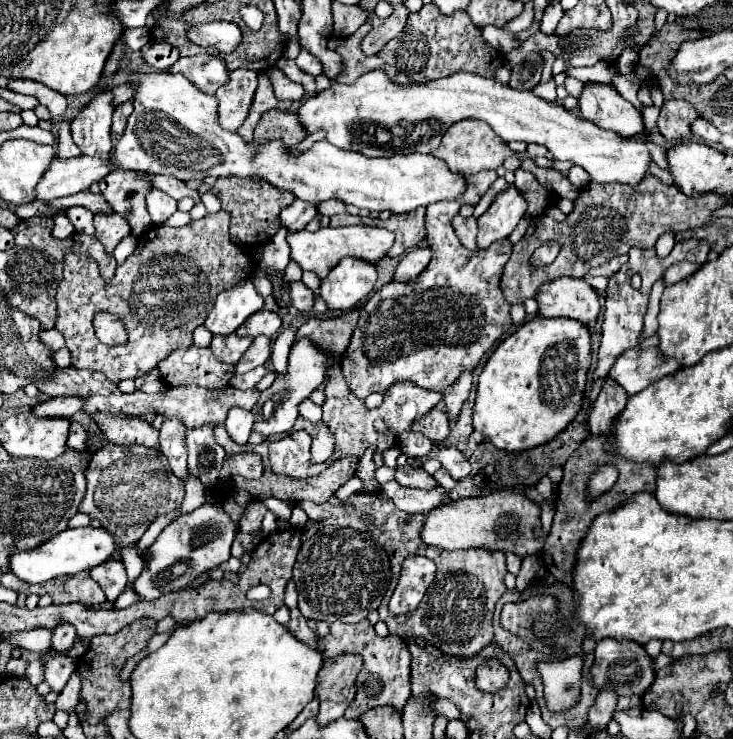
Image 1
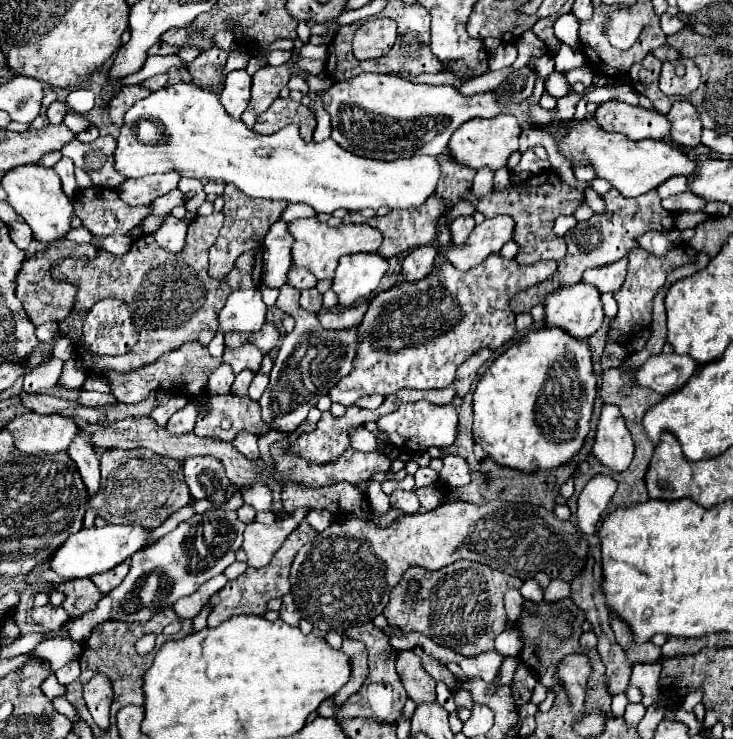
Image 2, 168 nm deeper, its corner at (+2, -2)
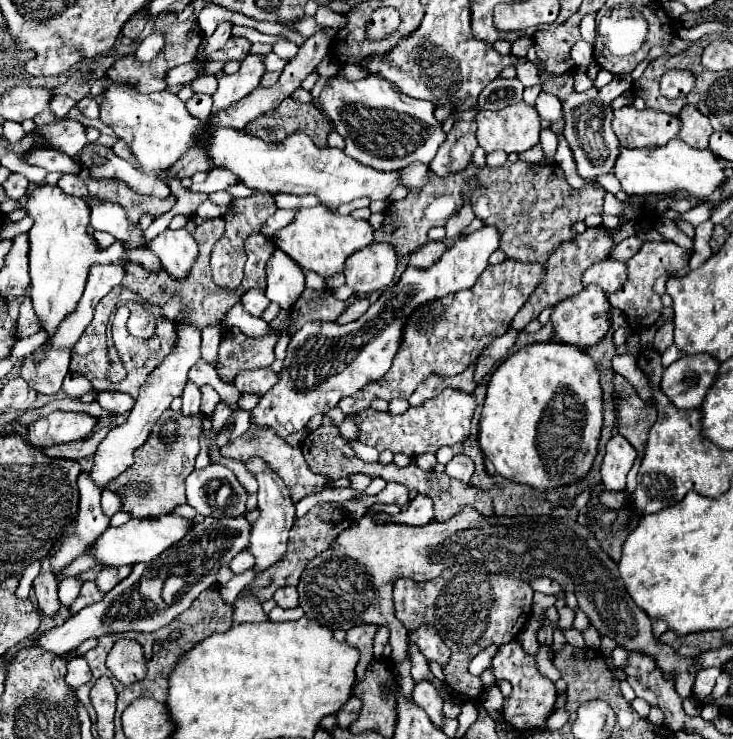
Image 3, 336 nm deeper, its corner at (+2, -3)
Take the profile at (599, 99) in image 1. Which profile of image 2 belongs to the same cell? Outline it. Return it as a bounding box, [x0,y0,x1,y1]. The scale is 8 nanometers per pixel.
[595,101,669,141]

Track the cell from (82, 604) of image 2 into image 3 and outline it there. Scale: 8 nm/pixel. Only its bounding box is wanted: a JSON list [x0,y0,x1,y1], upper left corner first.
[71,582,103,614]

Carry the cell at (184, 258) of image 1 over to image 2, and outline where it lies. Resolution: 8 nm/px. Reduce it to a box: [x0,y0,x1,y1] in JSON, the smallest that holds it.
[51,211,263,375]

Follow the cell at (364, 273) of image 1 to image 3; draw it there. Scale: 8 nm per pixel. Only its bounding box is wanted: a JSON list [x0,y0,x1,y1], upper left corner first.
[345,242,397,296]

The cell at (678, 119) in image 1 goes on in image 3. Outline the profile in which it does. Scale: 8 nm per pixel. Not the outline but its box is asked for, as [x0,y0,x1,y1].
[679,104,715,148]

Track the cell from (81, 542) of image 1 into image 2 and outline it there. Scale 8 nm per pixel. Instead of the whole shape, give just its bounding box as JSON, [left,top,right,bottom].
[49,525,149,579]

